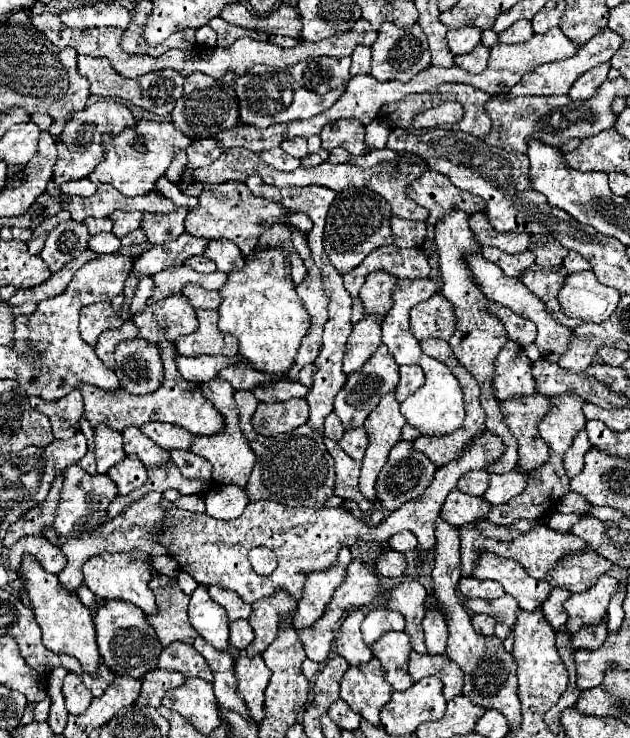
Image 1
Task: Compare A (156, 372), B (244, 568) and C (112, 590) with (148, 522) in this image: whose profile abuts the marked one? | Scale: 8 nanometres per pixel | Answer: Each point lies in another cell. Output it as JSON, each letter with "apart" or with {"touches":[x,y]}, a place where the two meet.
{"A":"apart","B":{"touches":[161,533]},"C":{"touches":[112,551]}}

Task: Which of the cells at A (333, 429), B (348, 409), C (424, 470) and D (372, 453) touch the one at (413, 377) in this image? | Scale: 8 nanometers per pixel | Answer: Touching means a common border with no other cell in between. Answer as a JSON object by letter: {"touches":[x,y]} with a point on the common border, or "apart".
{"A":"apart","B":{"touches":[399,377]},"C":"apart","D":{"touches":[394,397]}}

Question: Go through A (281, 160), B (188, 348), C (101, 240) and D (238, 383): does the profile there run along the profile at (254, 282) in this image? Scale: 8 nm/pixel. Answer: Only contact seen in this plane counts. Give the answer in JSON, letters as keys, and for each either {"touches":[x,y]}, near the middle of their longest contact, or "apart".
{"A":"apart","B":{"touches":[226,333]},"C":"apart","D":{"touches":[258,370]}}

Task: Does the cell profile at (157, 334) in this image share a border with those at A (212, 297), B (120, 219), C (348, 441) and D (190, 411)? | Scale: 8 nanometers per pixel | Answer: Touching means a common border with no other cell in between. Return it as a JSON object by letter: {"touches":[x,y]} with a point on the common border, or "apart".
{"A":{"touches":[188,300]},"B":"apart","C":"apart","D":{"touches":[168,340]}}

